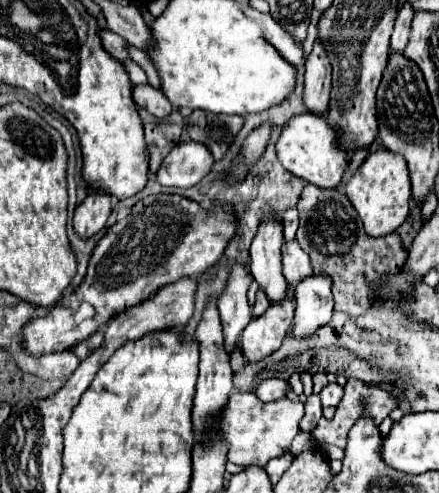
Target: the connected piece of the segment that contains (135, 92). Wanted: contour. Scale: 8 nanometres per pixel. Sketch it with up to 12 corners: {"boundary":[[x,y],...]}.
{"boundary":[[136,85],[132,97],[138,107],[154,117],[172,113],[160,89]]}

